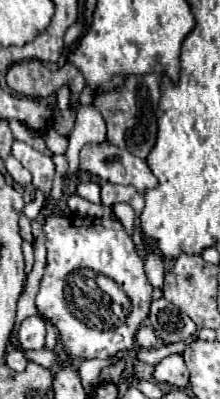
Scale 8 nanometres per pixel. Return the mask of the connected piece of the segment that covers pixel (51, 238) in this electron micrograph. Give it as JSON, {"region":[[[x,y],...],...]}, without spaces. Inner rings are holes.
{"region":[[[54,212],[46,216],[42,230],[46,236],[48,260],[40,280],[36,306],[58,328],[64,350],[78,358],[110,358],[130,350],[134,346],[136,330],[148,318],[154,290],[144,274],[144,260],[136,252],[130,234],[116,220],[66,218],[56,216]],[[94,274],[112,278],[126,294],[128,304],[114,304],[112,298],[96,286]]]}

